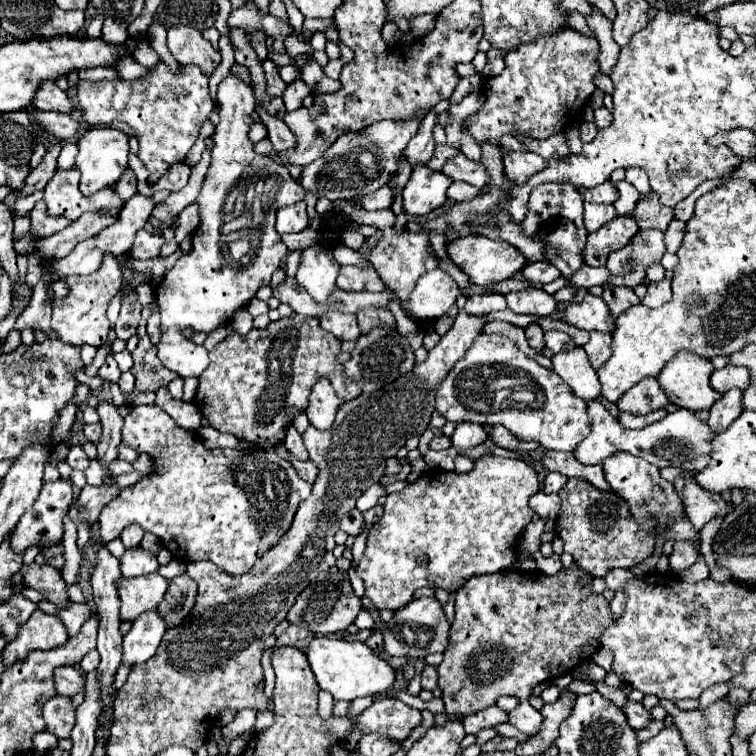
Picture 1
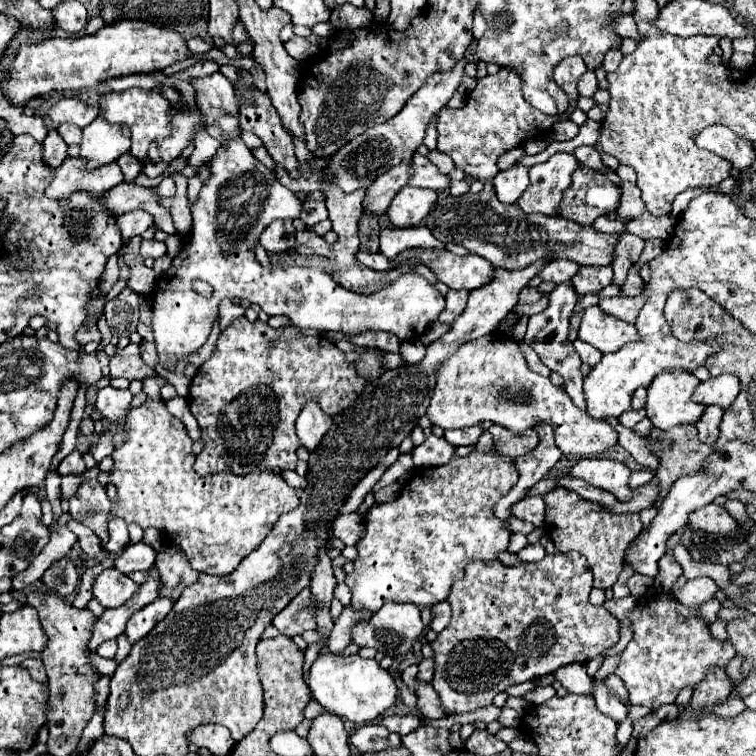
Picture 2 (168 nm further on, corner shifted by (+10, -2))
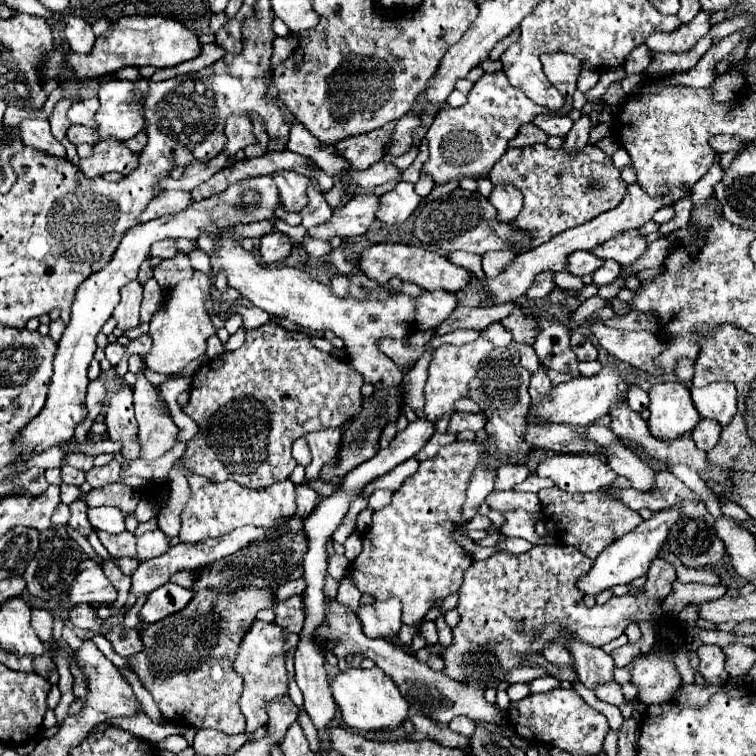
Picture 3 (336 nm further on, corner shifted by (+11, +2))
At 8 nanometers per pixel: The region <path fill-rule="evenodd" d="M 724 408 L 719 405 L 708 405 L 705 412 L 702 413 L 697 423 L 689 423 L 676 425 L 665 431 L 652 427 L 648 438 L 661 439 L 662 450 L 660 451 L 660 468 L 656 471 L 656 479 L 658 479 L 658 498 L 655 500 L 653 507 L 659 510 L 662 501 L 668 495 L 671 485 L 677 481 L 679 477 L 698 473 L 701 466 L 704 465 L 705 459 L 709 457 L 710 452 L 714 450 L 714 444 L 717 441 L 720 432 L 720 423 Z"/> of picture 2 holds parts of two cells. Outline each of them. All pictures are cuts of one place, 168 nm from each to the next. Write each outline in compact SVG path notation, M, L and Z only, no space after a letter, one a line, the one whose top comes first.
M708 405L702 413L699 421L695 423L699 439L702 443L714 446L720 432L720 423L724 408L719 405Z
M693 423L676 425L671 429L665 431L652 427L649 432L648 438L661 439L662 450L660 451L660 468L656 471L656 479L658 479L658 498L655 500L653 507L659 510L662 505L662 501L668 495L671 485L674 481L677 481L679 477L691 475L692 473L698 473L701 466L704 465L705 459L709 457L710 452L714 450L714 446L702 443L698 436L697 427Z

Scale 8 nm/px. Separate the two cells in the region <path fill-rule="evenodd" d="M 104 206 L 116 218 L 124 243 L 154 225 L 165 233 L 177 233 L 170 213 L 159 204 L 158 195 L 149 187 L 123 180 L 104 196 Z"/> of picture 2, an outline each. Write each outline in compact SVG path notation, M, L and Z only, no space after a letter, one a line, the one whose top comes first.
M123 180L104 196L104 206L115 218L129 211L145 211L153 216L158 229L168 234L177 233L170 213L159 204L158 195L149 187L141 187L133 182L126 183Z
M136 210L118 215L116 225L119 228L119 232L121 232L122 241L126 243L136 235L141 236L147 228L155 224L153 216L149 215L149 213Z

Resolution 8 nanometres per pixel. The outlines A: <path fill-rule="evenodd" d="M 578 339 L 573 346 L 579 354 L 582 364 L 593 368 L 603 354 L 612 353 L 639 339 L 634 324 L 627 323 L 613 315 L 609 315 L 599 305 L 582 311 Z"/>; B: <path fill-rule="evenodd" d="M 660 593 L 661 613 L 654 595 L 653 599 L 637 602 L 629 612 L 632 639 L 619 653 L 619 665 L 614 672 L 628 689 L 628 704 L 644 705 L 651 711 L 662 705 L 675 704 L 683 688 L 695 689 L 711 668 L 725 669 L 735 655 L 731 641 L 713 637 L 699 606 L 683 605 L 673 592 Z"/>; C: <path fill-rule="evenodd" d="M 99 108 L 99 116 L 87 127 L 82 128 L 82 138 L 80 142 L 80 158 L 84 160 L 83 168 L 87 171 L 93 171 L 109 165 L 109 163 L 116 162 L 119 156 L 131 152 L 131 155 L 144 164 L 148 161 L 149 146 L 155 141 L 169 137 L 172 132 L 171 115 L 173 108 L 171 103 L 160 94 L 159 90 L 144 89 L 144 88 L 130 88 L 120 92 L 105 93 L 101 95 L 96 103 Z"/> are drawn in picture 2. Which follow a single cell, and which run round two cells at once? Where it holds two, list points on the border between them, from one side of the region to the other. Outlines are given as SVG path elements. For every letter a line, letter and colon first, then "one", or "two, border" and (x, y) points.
A: two, border (578, 339), (588, 342), (604, 353)
B: one
C: two, border (99, 116), (108, 122), (123, 123), (128, 128), (131, 139), (130, 151)

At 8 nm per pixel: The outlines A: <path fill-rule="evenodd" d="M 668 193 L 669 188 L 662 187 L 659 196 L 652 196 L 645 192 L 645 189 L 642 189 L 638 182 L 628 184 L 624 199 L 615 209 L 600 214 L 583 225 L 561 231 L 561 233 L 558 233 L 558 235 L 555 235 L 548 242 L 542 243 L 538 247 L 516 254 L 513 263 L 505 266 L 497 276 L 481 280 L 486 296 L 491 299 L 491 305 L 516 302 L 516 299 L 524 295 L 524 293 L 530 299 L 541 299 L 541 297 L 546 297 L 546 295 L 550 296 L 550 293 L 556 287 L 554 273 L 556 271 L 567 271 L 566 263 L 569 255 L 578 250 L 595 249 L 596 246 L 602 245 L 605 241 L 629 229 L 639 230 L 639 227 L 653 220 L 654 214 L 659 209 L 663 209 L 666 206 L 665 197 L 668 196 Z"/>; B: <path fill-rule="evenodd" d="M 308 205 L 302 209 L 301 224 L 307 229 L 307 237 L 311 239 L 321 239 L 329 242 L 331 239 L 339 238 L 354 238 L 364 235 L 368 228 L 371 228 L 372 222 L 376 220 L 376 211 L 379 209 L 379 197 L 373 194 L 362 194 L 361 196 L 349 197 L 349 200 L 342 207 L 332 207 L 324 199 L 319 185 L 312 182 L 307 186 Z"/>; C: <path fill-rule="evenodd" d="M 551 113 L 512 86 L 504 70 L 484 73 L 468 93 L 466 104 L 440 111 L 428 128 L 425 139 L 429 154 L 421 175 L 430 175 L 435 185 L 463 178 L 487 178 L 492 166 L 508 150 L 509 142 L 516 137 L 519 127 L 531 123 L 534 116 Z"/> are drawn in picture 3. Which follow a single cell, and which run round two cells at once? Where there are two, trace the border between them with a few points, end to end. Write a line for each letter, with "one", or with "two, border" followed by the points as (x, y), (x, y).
A: two, border (554, 272), (548, 270), (540, 272), (534, 278), (526, 293)
B: two, border (333, 210), (326, 220), (307, 229)
C: one

